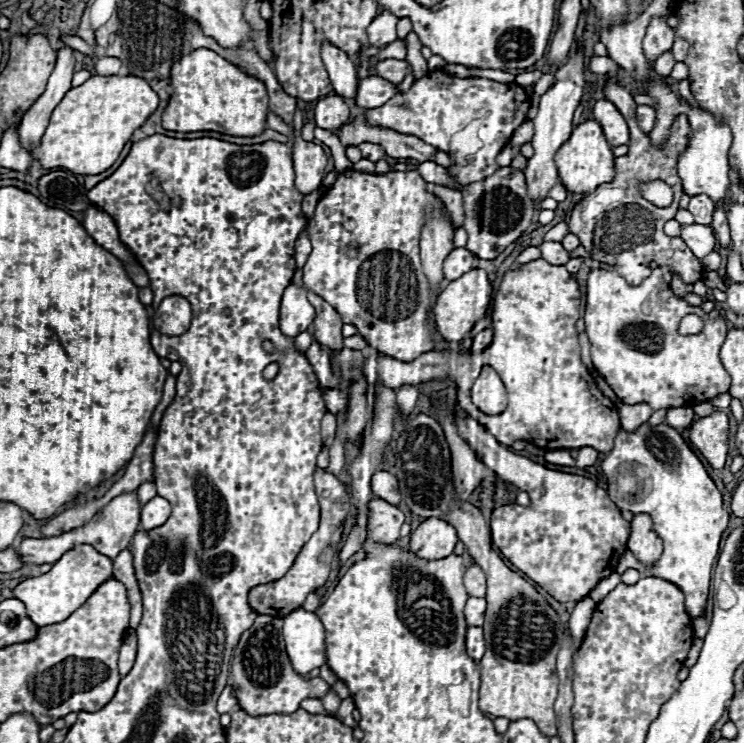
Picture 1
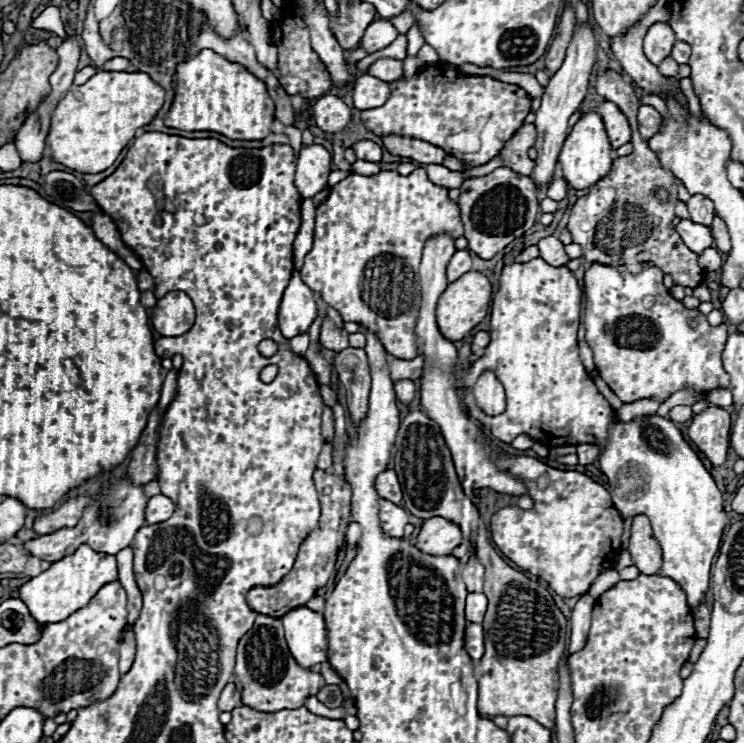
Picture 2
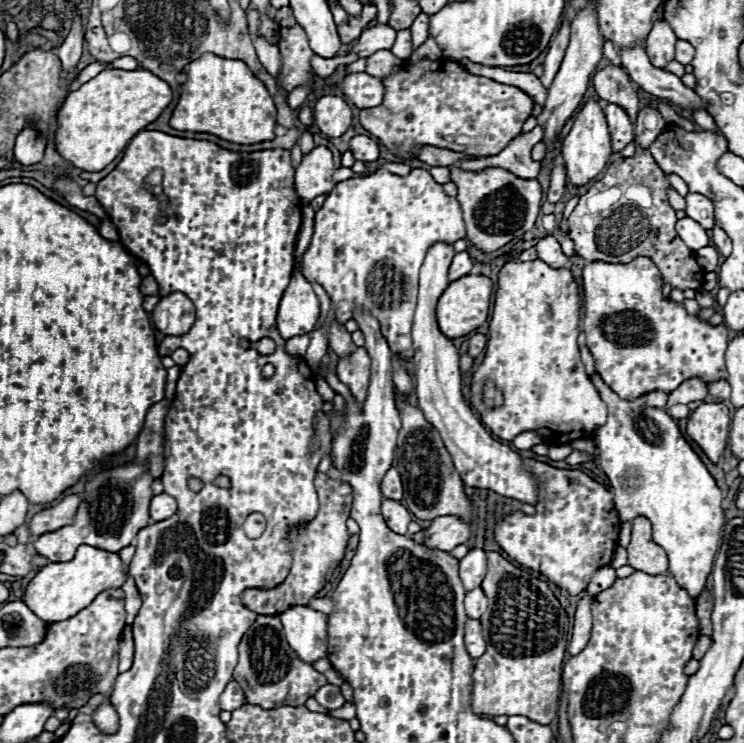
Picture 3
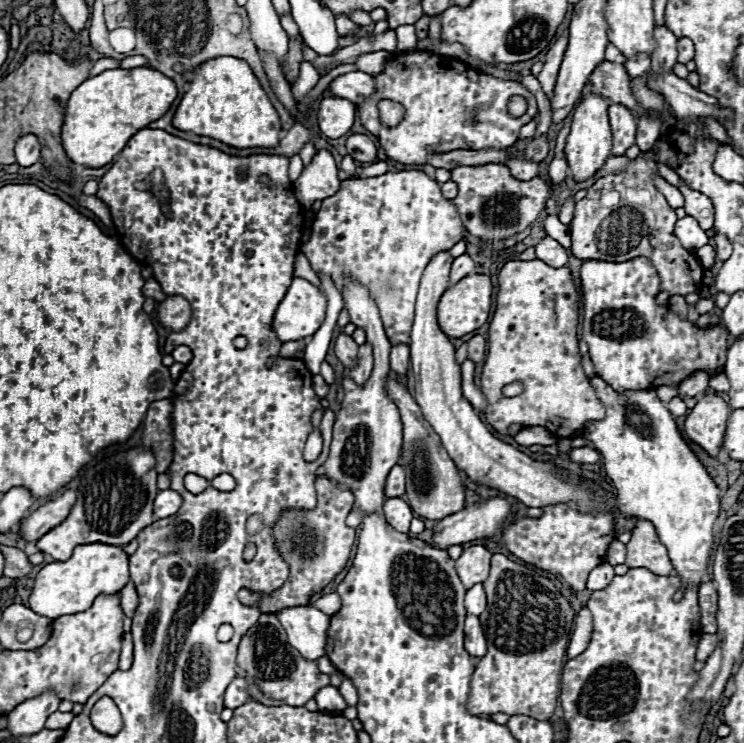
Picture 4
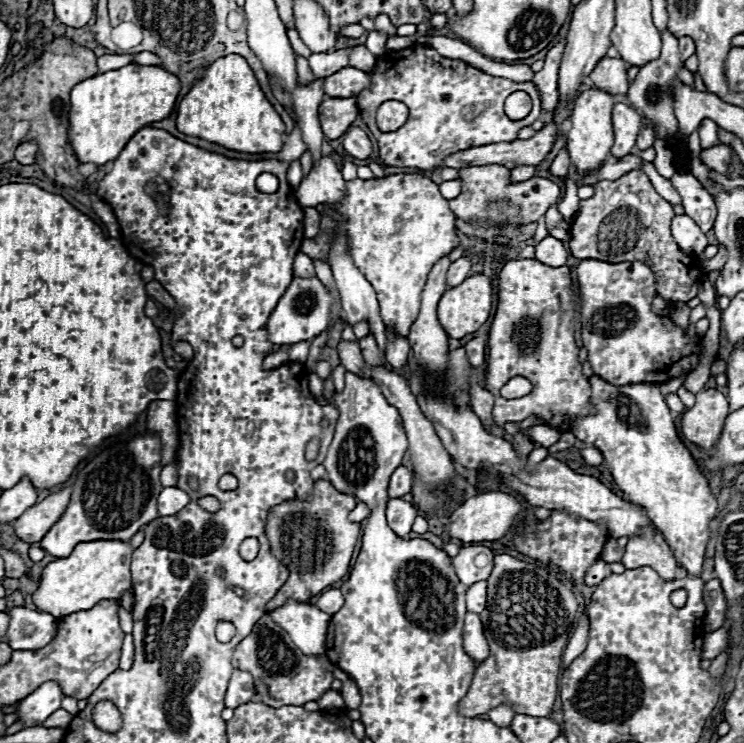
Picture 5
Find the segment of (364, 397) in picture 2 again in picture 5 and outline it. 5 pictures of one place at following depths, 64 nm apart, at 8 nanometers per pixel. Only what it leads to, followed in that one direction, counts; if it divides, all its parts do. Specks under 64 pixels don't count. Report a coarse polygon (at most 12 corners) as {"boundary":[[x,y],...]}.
{"boundary":[[372,336],[358,344],[366,366],[378,366],[378,346]]}

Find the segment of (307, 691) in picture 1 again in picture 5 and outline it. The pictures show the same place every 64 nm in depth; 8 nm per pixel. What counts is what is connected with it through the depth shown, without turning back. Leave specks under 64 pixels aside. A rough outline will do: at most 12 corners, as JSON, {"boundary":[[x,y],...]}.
{"boundary":[[268,614],[236,646],[234,668],[272,708],[318,700],[334,680]]}

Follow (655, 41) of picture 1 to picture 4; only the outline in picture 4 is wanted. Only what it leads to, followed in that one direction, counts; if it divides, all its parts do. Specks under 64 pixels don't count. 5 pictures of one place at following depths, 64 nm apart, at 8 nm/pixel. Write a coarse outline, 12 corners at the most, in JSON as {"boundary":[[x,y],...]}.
{"boundary":[[656,26],[656,50],[650,54],[654,72],[672,72],[678,38]]}

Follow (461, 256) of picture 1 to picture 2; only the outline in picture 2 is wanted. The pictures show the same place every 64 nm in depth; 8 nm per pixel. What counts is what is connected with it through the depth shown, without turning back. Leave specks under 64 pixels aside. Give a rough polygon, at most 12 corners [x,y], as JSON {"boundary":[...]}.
{"boundary":[[456,250],[446,266],[448,282],[472,270],[468,250]]}

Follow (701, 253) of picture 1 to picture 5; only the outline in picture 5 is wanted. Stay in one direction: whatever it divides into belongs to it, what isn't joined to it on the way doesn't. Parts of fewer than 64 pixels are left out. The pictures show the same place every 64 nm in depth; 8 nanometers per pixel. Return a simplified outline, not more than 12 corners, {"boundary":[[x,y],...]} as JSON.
{"boundary":[[686,214],[672,220],[672,236],[686,254],[708,246],[706,234]]}

